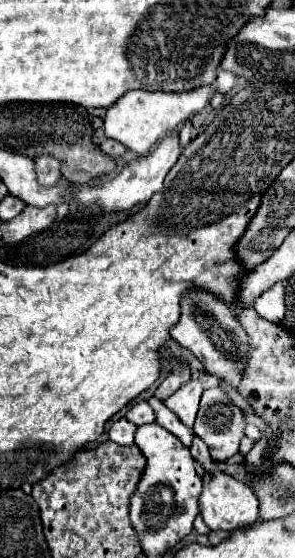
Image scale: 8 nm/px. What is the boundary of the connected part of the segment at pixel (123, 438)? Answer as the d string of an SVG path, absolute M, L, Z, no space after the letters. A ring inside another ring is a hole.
M121 418L121 420L113 422L113 426L109 430L109 440L117 442L117 444L123 444L123 446L131 446L135 430L137 430L135 424L131 424L127 418Z

